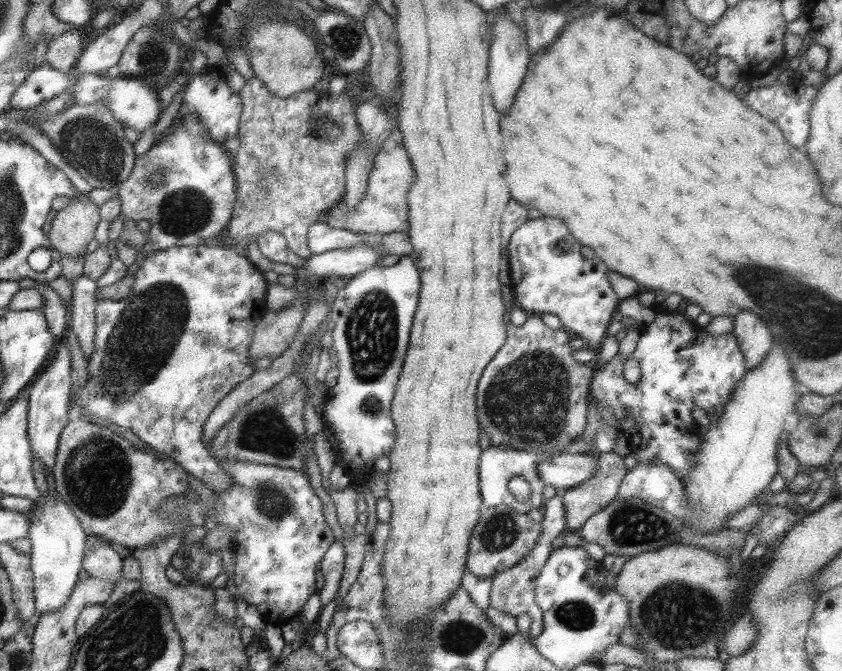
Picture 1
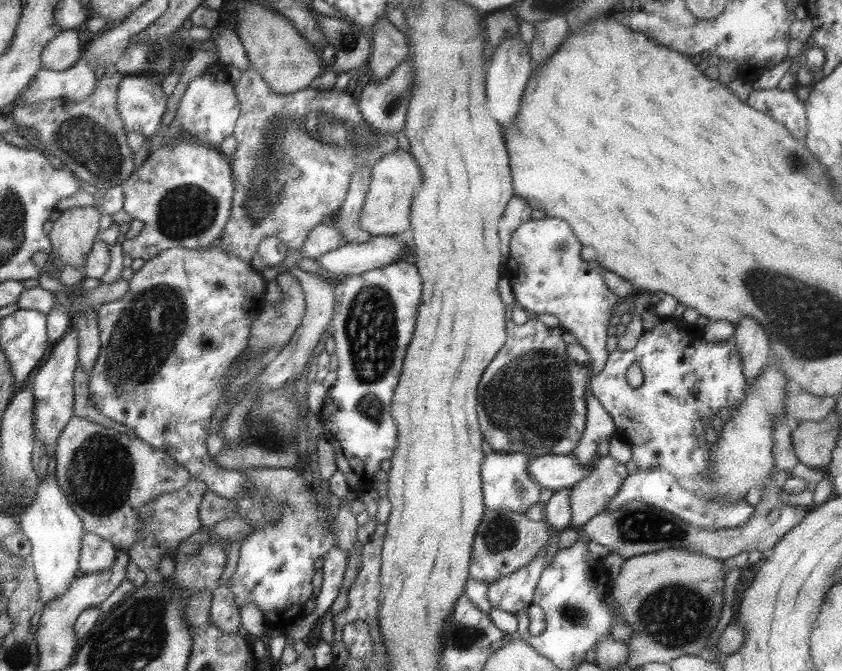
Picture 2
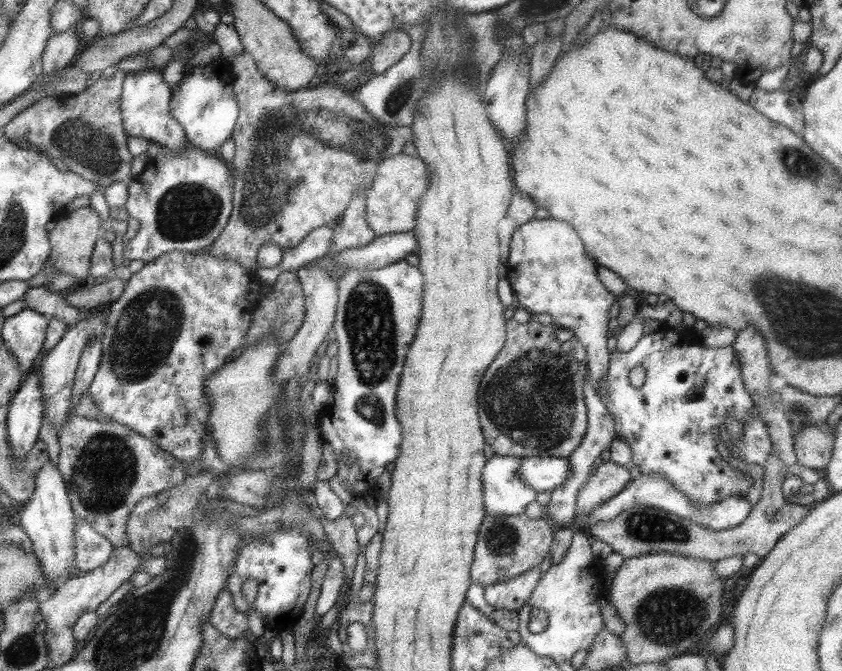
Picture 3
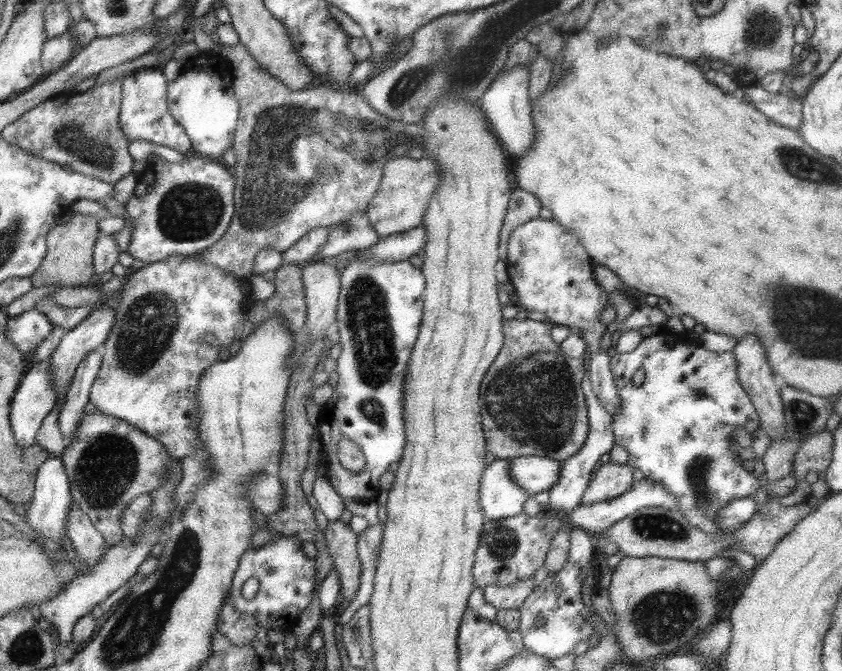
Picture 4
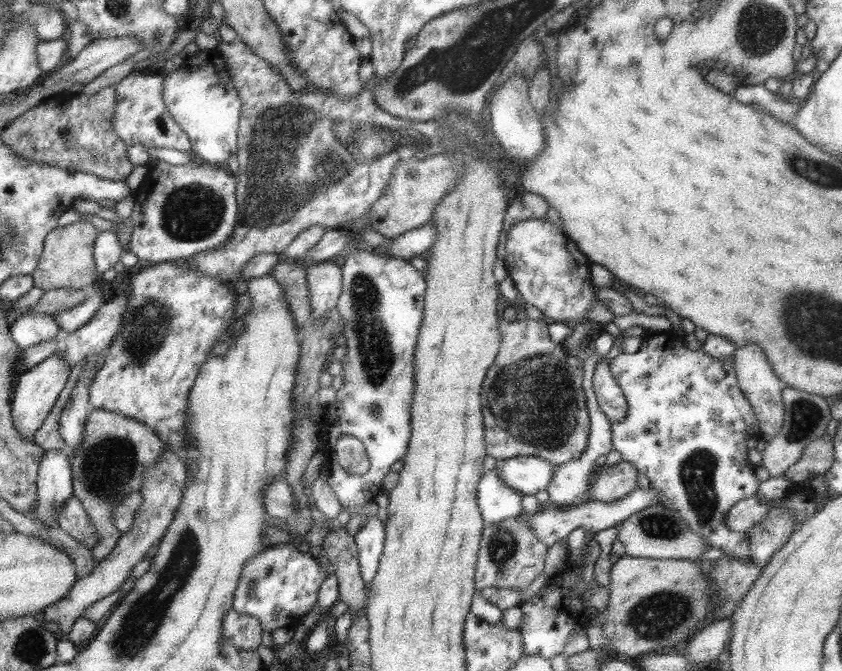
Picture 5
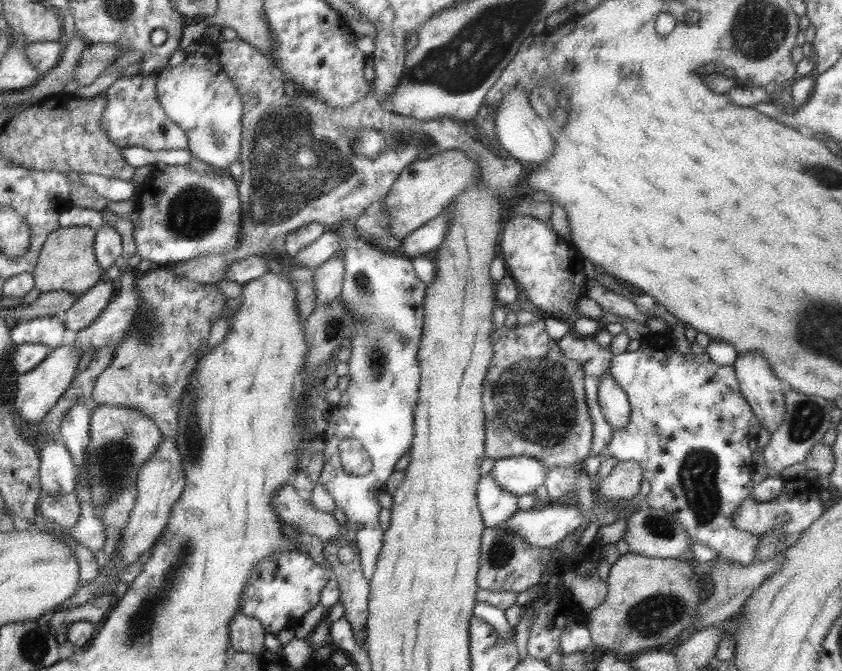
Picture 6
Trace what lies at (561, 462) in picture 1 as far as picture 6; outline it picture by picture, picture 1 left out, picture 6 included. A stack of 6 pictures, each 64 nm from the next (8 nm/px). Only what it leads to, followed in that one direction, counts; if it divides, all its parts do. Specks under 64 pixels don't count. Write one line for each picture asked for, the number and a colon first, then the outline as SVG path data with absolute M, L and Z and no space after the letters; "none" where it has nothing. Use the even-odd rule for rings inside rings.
2: M561 454L531 458L527 470L529 478L535 480L539 488L559 492L563 488L575 486L583 478L585 466L581 466L573 454Z
3: M521 458L521 480L535 492L553 492L569 478L567 458Z
4: M513 458L509 460L509 476L511 480L523 488L529 496L543 492L555 486L559 478L561 462L551 458Z
5: M517 456L501 460L497 472L501 482L505 482L511 490L519 492L521 496L535 496L539 490L549 486L553 466L535 456Z
6: M517 456L507 460L497 460L489 474L499 488L513 494L515 498L523 494L535 496L535 488L543 486L545 466L535 458Z

